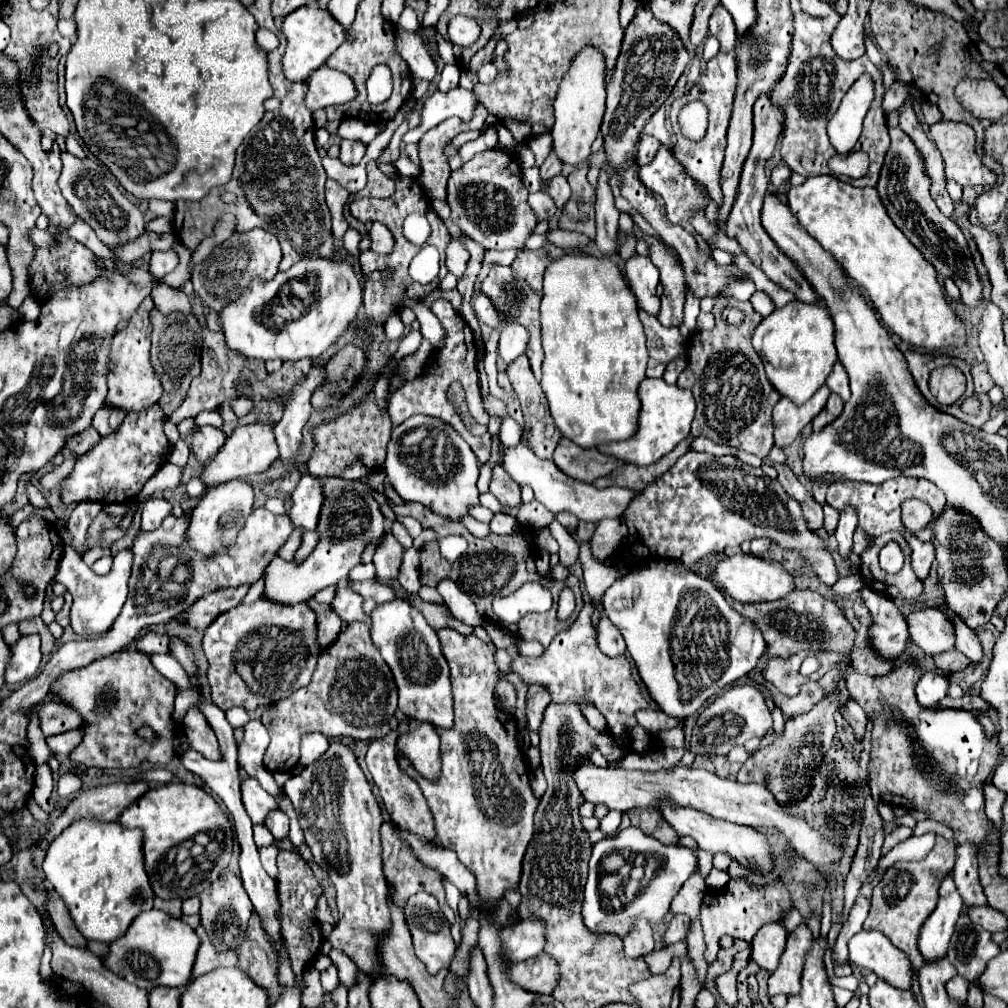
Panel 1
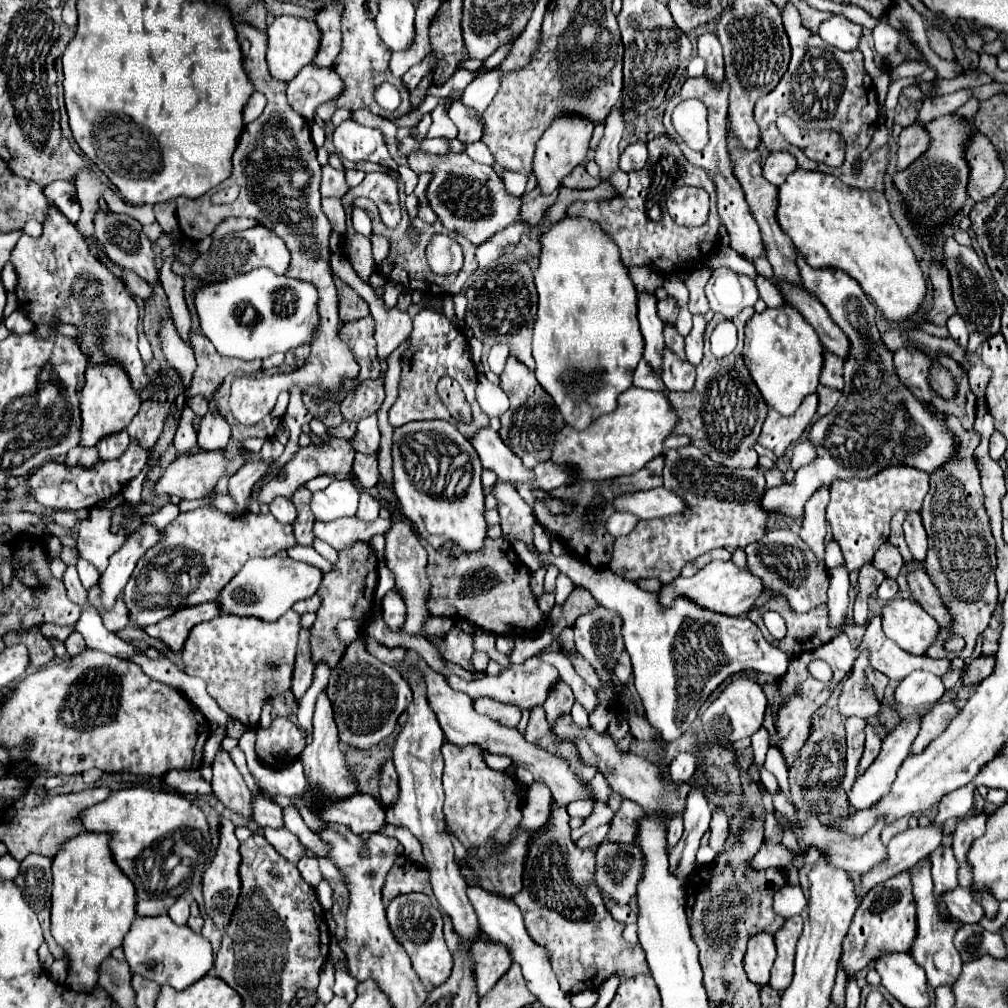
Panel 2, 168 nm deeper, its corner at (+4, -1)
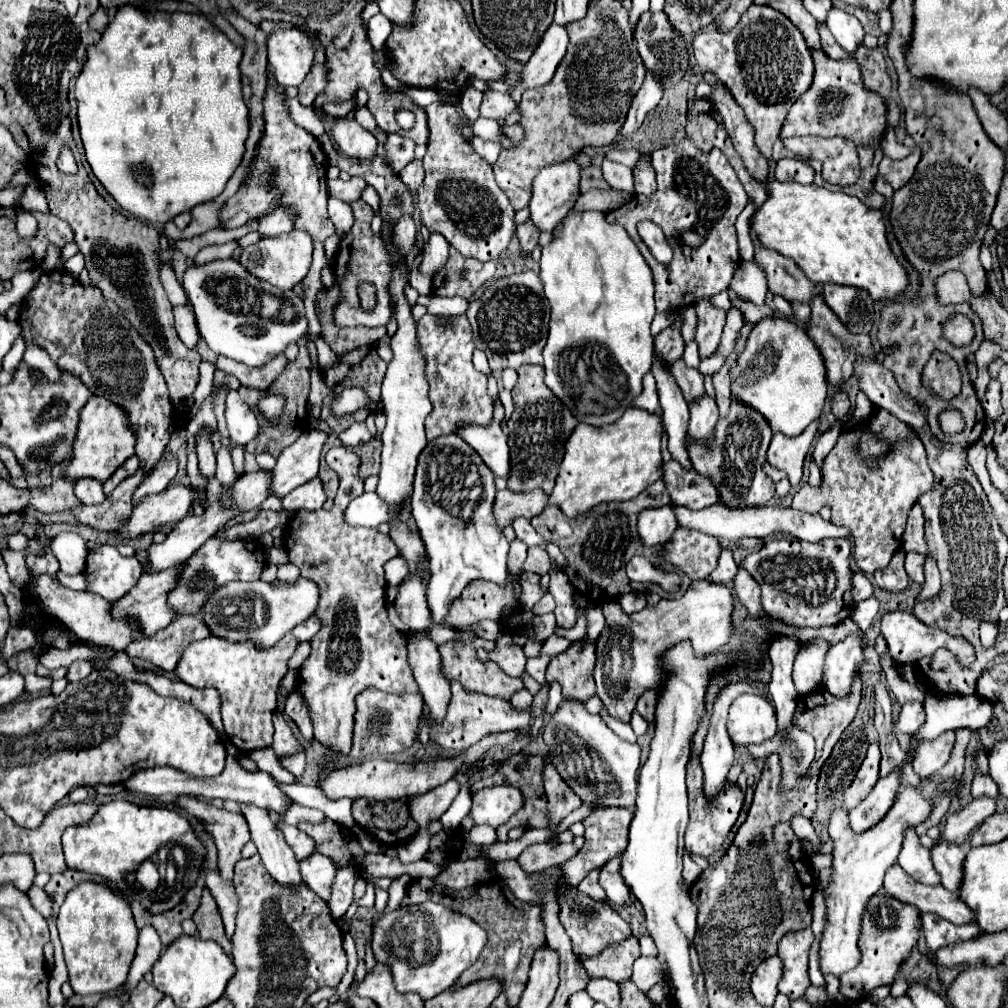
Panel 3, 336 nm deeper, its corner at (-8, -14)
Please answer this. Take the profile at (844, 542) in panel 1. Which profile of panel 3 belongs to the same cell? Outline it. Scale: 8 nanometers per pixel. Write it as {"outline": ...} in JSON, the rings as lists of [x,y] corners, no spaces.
{"outline":[[[848,636],[844,642],[834,644],[826,656],[824,690],[834,698],[846,698],[864,666],[868,666],[868,660],[862,654],[858,636]]]}

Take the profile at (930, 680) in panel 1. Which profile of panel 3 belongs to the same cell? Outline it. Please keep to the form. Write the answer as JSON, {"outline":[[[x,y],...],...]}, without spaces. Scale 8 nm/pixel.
{"outline":[[[906,702],[900,708],[898,720],[896,720],[896,730],[908,736],[914,736],[918,732],[918,728],[924,724],[926,714],[924,714],[924,706],[920,702]]]}

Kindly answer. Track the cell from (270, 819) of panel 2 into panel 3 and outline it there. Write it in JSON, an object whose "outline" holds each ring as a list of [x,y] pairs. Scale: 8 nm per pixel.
{"outline":[[[278,824],[280,832],[286,838],[286,844],[294,850],[298,860],[304,860],[308,856],[312,856],[316,852],[316,844],[310,836],[306,836],[304,832],[300,832],[296,826],[288,826],[288,824]]]}

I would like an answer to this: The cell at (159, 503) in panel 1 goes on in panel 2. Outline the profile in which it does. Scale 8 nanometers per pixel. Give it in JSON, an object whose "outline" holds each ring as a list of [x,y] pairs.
{"outline":[[[92,507],[84,519],[78,521],[78,551],[102,573],[112,553],[116,553],[128,539],[128,535],[110,533],[112,509]]]}

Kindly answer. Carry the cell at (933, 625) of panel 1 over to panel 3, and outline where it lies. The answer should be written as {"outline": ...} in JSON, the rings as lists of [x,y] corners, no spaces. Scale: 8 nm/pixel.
{"outline":[[[888,612],[880,620],[880,634],[886,640],[894,662],[916,662],[930,656],[948,640],[946,632],[920,624],[912,612]]]}

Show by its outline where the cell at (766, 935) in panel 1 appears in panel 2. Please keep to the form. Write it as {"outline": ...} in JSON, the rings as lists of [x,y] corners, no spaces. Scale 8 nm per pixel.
{"outline":[[[770,933],[754,935],[748,941],[748,951],[744,957],[744,969],[748,973],[748,979],[756,985],[766,985],[774,959],[776,959],[774,935]]]}

